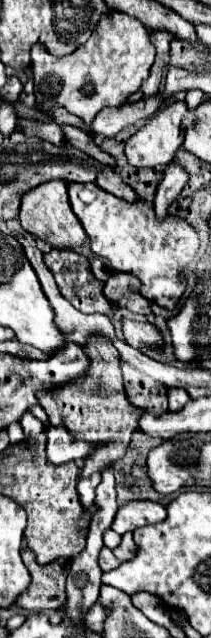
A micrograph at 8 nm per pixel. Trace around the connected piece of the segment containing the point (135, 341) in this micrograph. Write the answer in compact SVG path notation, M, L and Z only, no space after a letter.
M124 319L124 339L134 349L144 349L144 347L162 349L164 347L164 337L156 329L156 325L138 323L130 319Z

